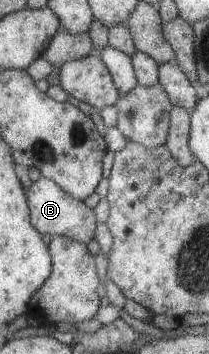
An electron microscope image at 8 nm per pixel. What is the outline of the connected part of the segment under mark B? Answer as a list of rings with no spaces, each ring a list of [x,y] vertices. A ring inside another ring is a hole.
[[[41,176],[27,187],[26,200],[30,213],[31,225],[40,233],[51,236],[62,235],[87,245],[94,237],[97,221],[93,210],[87,208],[82,201],[73,199],[50,179]]]

